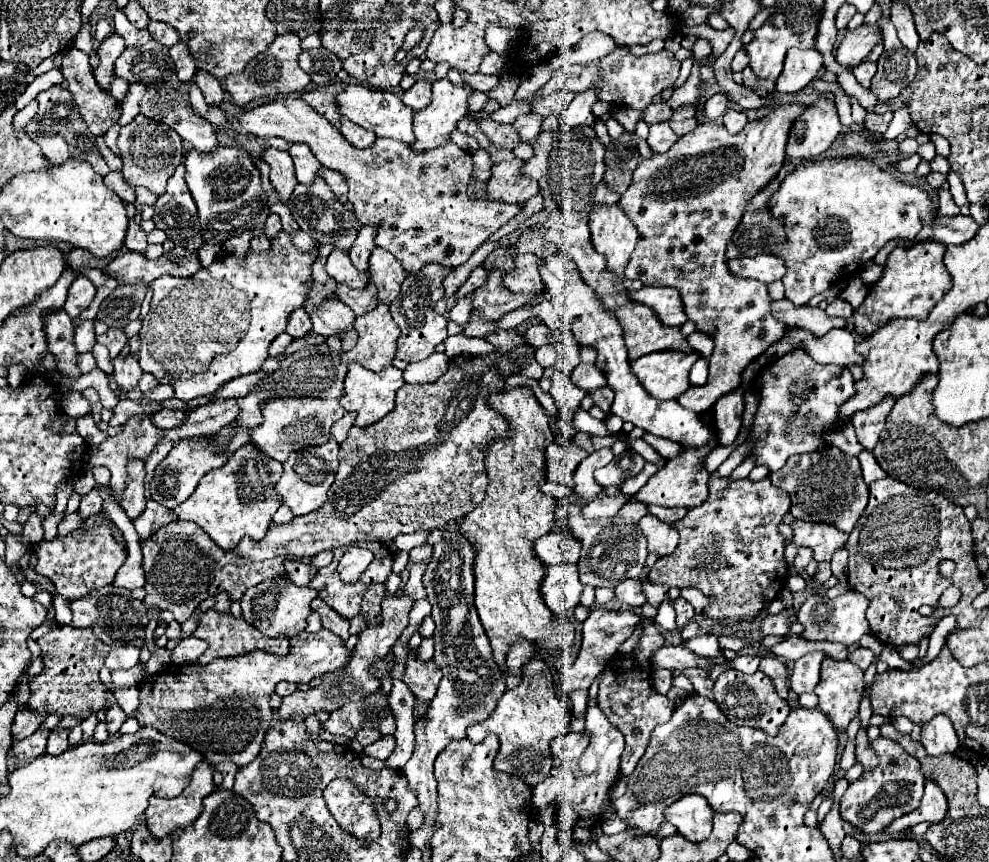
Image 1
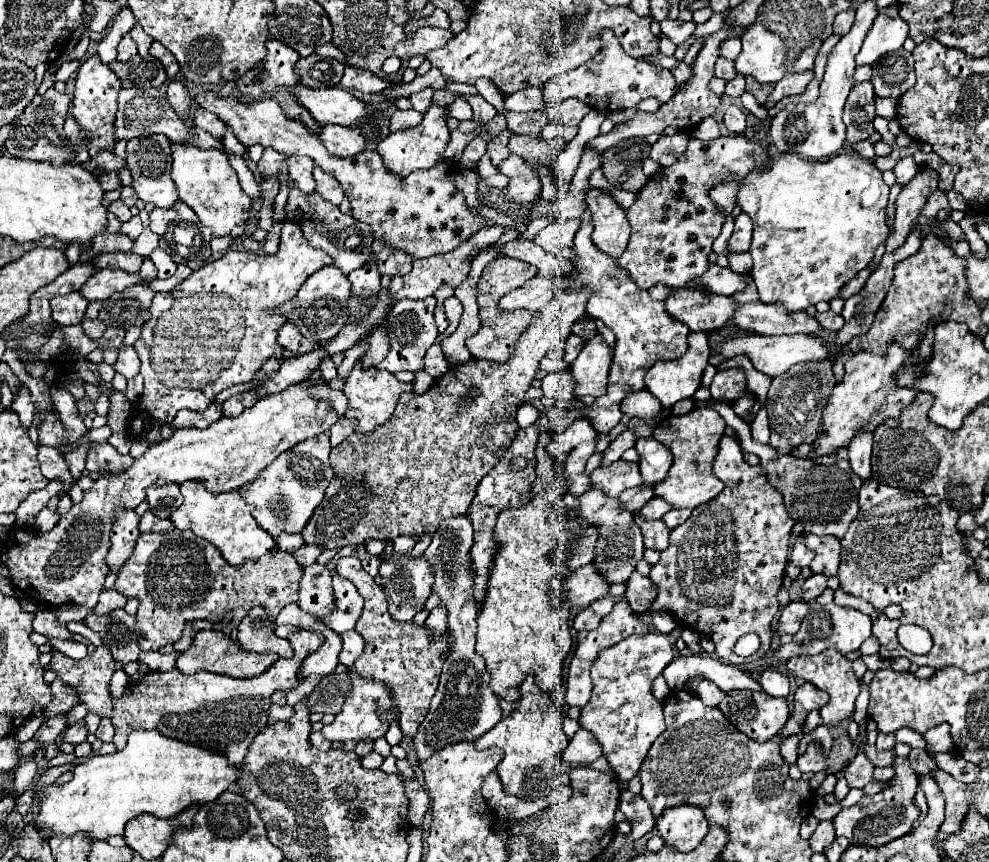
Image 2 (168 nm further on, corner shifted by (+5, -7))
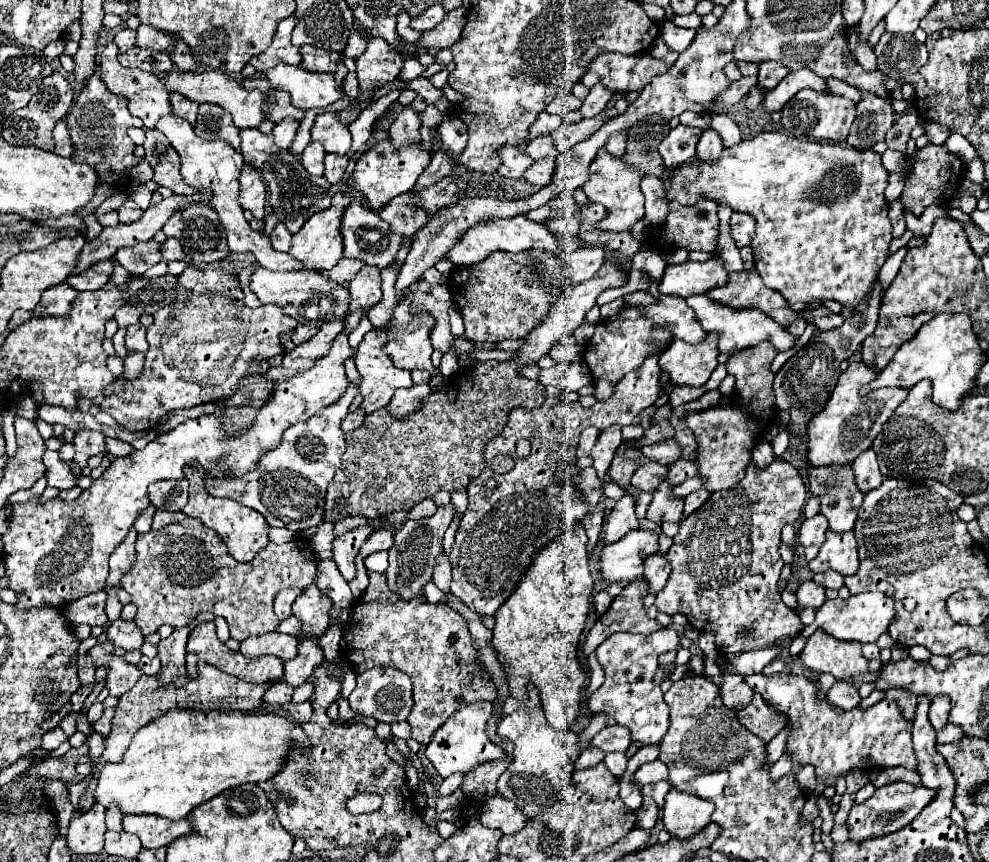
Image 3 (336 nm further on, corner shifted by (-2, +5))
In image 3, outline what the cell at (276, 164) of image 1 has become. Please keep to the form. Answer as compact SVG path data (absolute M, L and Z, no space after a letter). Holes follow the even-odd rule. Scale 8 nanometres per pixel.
M285 118L281 120L279 124L275 124L273 128L273 138L275 138L275 144L283 150L287 150L295 138L295 132L299 128L299 122L297 120L291 120L291 118Z

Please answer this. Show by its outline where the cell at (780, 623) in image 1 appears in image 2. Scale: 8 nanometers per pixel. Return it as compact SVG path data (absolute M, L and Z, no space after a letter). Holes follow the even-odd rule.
M796 600L796 602L790 602L782 614L780 614L780 620L778 620L778 628L776 632L778 634L796 634L804 616L808 614L810 610L810 604L804 602L804 600Z

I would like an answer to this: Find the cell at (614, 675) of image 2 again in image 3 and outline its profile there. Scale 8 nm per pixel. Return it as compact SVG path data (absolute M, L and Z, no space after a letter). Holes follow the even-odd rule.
M667 626L649 636L615 632L595 650L597 662L603 666L605 682L587 700L593 714L605 714L615 720L615 724L625 726L631 732L631 742L641 746L655 746L667 734L669 728L669 708L663 700L663 690L653 682L659 668L659 656L679 648L679 634L675 628Z

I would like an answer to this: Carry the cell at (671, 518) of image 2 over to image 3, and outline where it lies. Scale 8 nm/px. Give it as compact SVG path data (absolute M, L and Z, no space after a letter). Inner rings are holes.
M701 488L701 490L697 490L697 492L691 492L687 498L685 498L685 508L683 508L683 514L685 516L689 516L691 512L695 512L705 500L709 498L709 492L705 490L705 488Z

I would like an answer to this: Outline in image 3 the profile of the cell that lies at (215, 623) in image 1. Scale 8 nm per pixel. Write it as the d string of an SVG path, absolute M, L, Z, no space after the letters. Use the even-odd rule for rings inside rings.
M201 622L199 626L195 626L189 634L189 642L187 642L187 674L189 676L197 676L197 662L203 660L207 664L217 666L223 672L229 672L245 682L253 682L253 684L263 684L263 682L277 682L283 678L283 662L275 656L257 656L255 660L243 656L241 652L233 652L231 648L227 648L215 634L215 622Z

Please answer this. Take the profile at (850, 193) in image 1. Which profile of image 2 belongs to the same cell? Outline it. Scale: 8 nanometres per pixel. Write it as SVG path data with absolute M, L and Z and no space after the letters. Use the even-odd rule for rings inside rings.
M798 154L770 158L766 168L754 168L736 194L736 204L752 218L754 234L750 256L754 258L752 276L762 302L782 302L788 310L806 310L822 300L830 302L840 290L870 264L870 254L888 238L886 204L890 188L884 184L874 162L858 154L838 154L828 162L816 162Z

